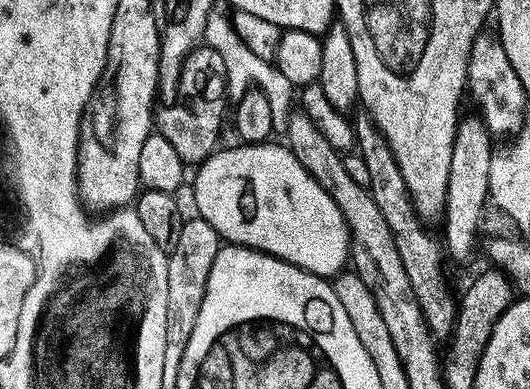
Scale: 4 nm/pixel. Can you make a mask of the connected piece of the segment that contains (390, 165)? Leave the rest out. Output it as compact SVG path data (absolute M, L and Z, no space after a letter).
M365 113L353 116L352 122L357 150L364 165L368 165L368 190L376 201L376 209L384 213L388 229L392 229L392 241L396 241L396 251L400 253L400 261L404 264L404 271L408 273L408 281L412 285L422 316L426 319L426 326L430 328L435 340L449 340L454 331L454 319L458 316L458 305L456 295L450 292L450 287L446 284L446 271L442 268L443 244L430 236L430 231L426 228L429 226L414 207L412 197L408 193L408 185L404 185L404 173L400 173L400 165L396 165L396 157L388 141L378 132L378 127Z

